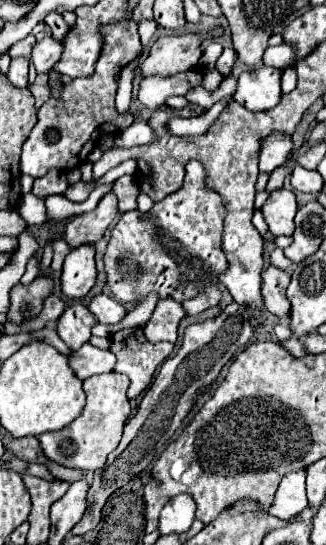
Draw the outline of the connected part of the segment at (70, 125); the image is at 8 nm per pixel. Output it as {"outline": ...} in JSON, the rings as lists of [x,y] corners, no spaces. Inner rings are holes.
{"outline":[[[124,18],[116,24],[106,24],[106,26],[100,26],[100,34],[102,34],[102,50],[100,50],[100,60],[96,62],[94,74],[88,78],[74,78],[72,82],[64,84],[60,98],[54,98],[54,94],[50,94],[50,98],[38,110],[38,124],[34,126],[30,138],[22,148],[22,156],[20,156],[22,174],[40,178],[50,168],[60,168],[66,172],[74,170],[88,160],[88,154],[96,146],[94,136],[104,124],[106,124],[106,134],[118,134],[134,122],[134,116],[130,112],[120,114],[116,110],[114,94],[116,94],[116,76],[142,50],[140,36],[136,32],[136,22],[130,18]],[[50,128],[60,130],[60,140],[54,144],[48,144],[44,140],[44,134]]]}

